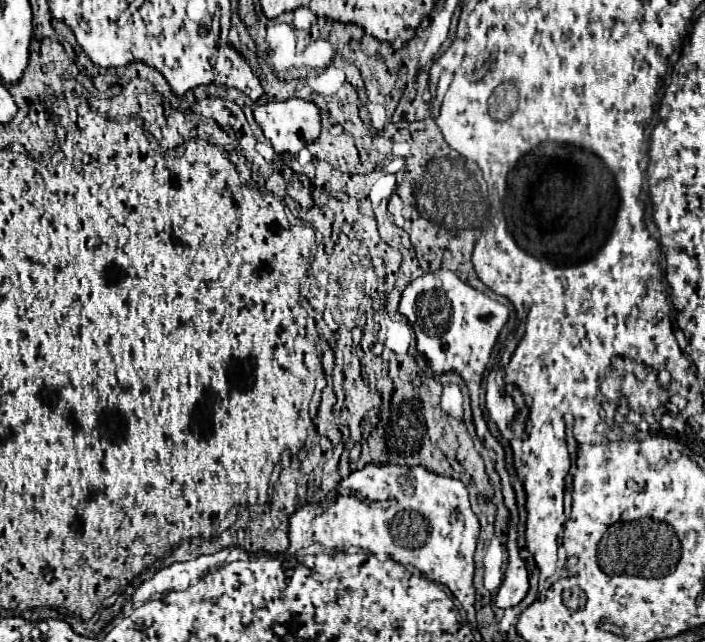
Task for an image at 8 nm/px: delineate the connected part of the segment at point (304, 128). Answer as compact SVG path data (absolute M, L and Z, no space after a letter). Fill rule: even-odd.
M292 98L290 102L269 102L266 106L258 107L253 115L256 122L264 132L264 136L270 140L274 152L284 154L298 154L304 146L312 144L320 136L320 112L316 104L300 100L300 112L298 112L298 98ZM300 114L300 116L298 116Z

